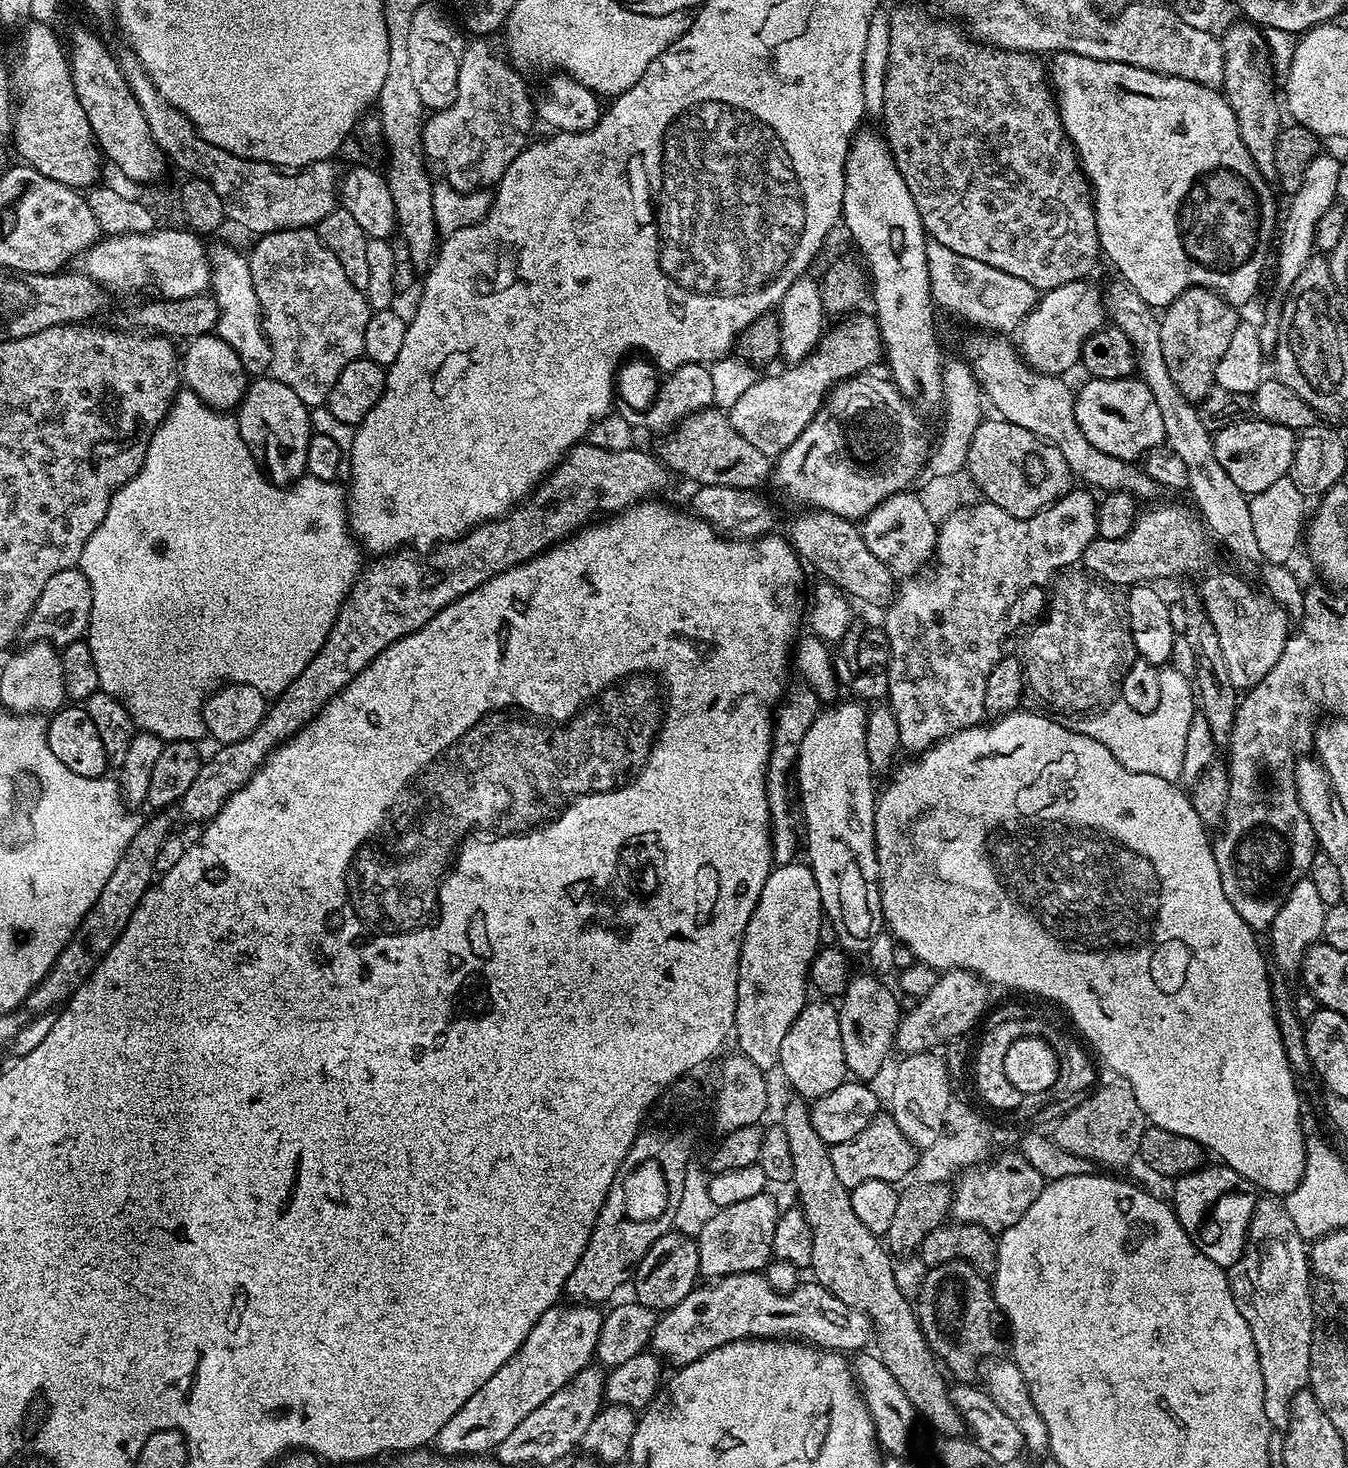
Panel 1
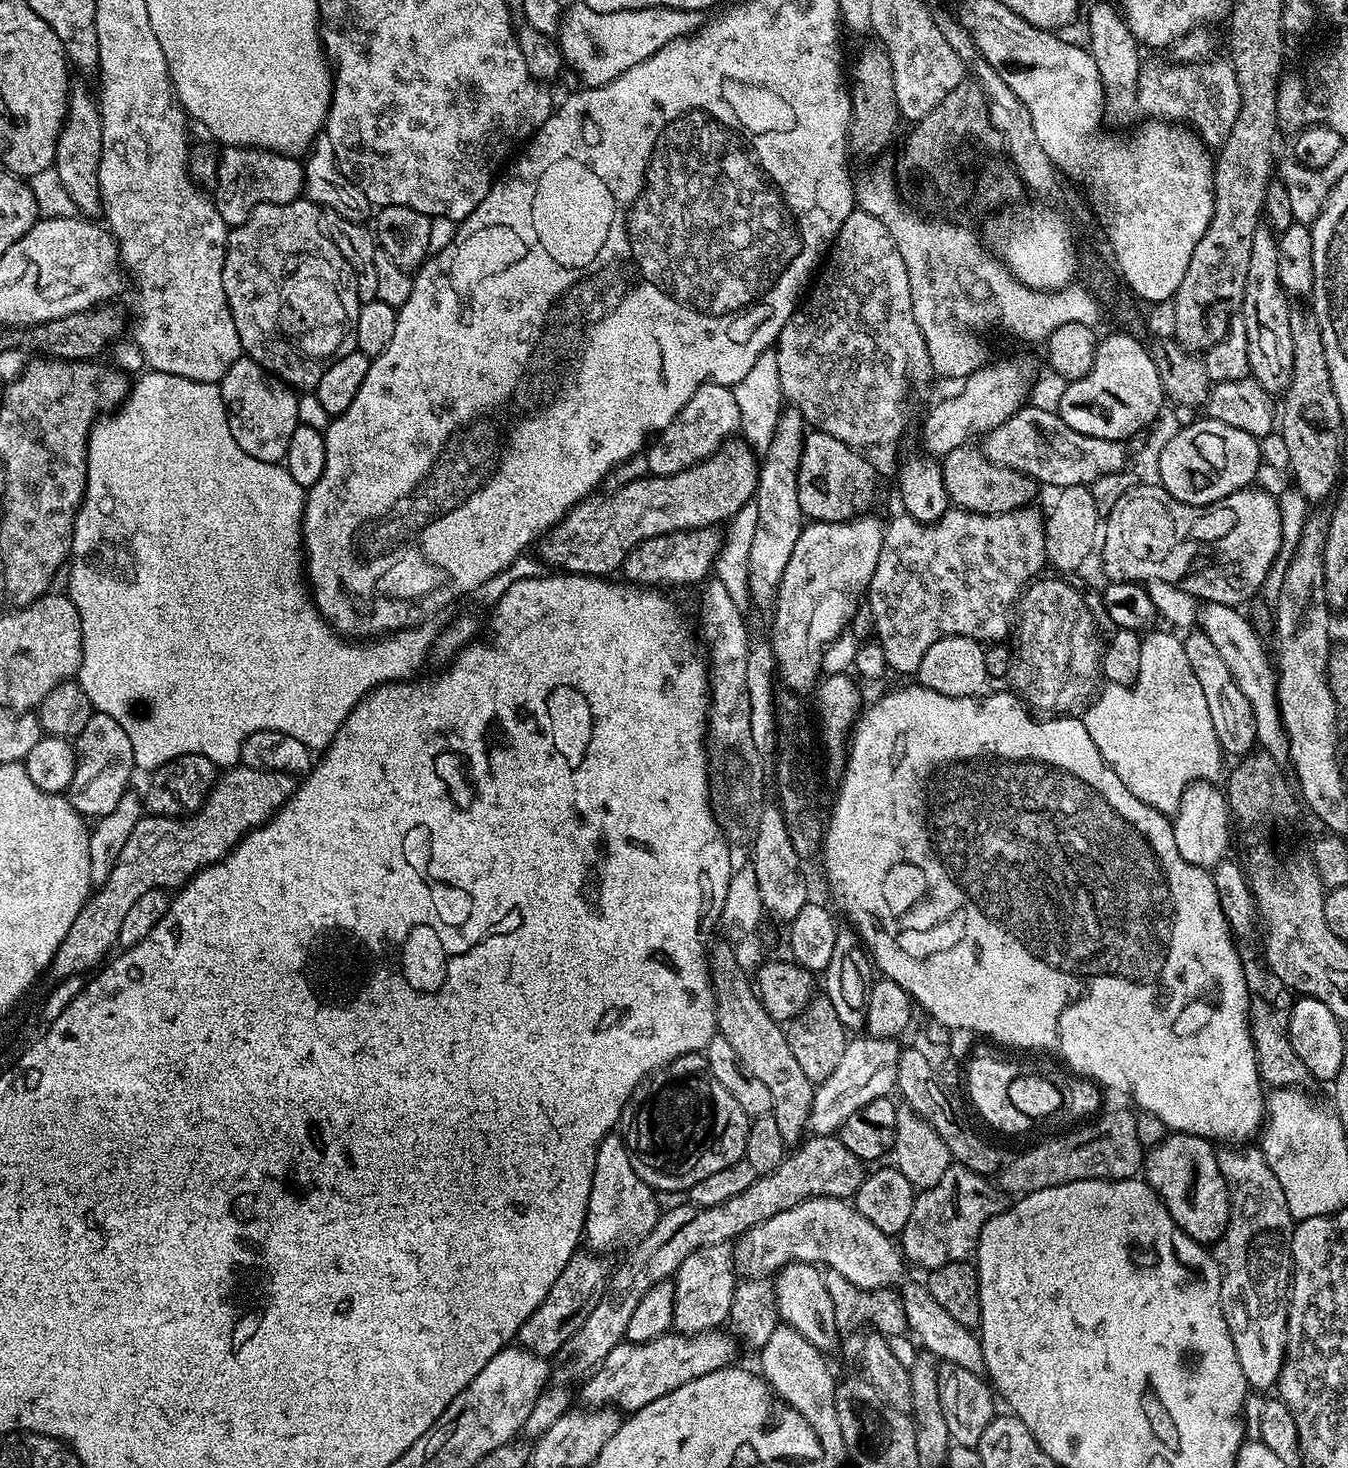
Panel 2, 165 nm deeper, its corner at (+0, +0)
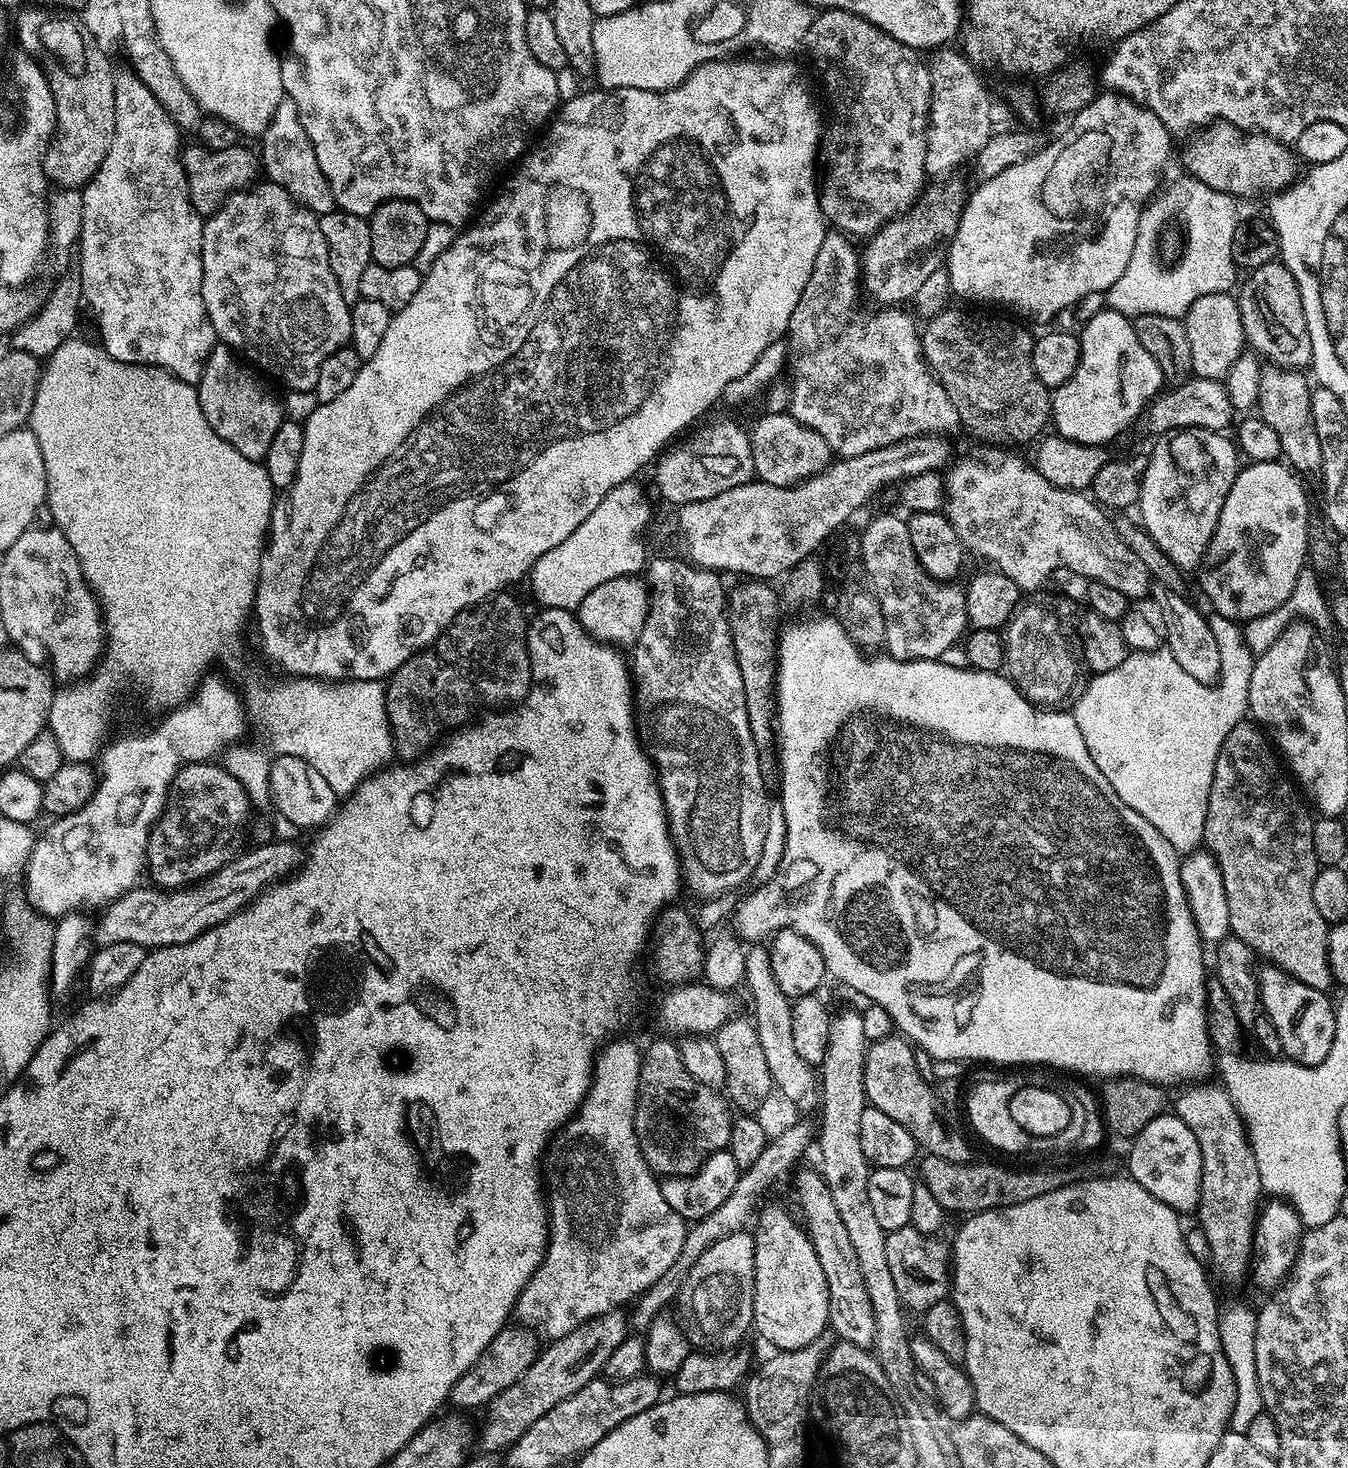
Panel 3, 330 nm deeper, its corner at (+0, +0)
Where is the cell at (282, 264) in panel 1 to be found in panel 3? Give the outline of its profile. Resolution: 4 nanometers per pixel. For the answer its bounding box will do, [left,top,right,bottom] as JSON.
[202,182,352,391]

